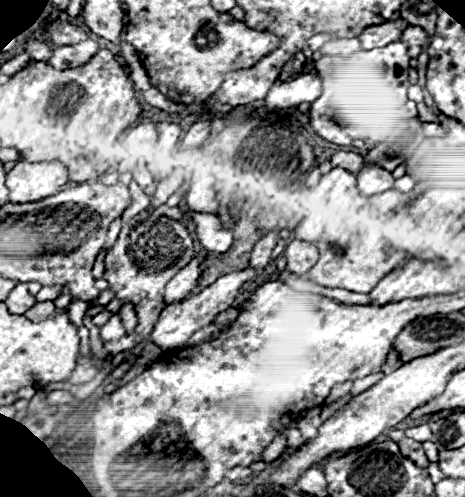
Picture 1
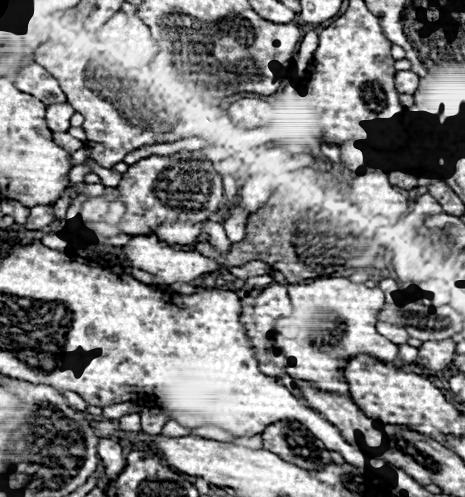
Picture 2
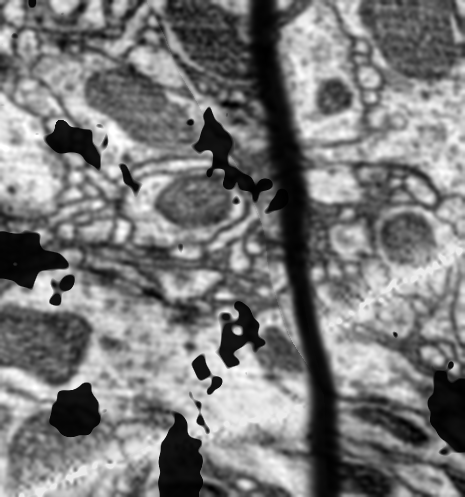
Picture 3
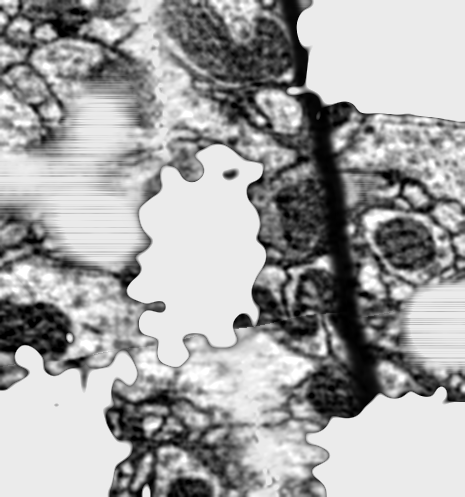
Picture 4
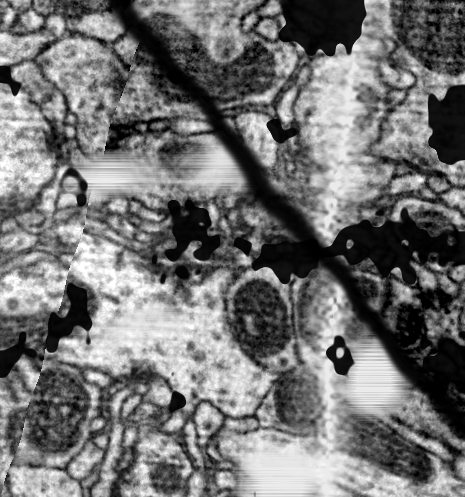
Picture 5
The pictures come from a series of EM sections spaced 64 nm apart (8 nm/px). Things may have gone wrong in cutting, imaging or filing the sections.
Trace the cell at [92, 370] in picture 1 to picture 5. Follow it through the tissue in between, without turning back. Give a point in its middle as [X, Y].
[19, 241]

